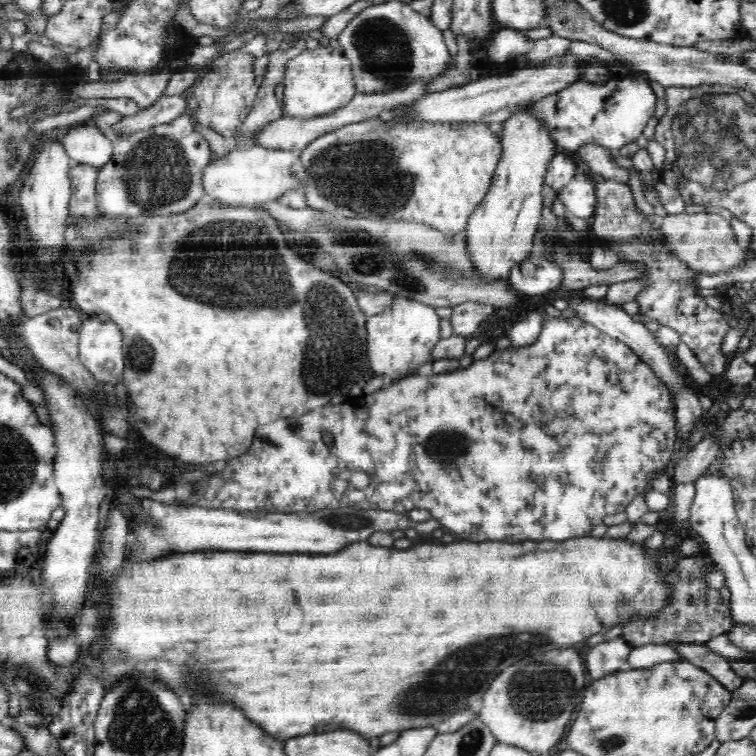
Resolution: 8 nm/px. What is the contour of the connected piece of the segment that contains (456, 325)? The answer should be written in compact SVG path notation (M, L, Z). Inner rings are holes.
M464 302L452 307L451 315L452 334L468 336L478 330L482 322L493 314L495 308L480 302Z

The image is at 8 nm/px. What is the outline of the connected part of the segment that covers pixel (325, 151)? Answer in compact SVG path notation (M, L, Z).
M420 99L414 104L400 104L383 115L341 126L310 142L299 156L306 170L306 183L301 191L306 195L308 206L322 206L318 210L336 210L342 212L338 216L348 218L422 220L425 225L444 234L464 231L470 215L490 190L491 179L501 157L501 140L496 127L484 122L428 123L418 120L418 102Z

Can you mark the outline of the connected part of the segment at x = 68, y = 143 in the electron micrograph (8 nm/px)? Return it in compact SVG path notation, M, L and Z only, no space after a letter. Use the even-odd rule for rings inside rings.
M92 123L66 131L60 141L73 163L92 165L98 170L108 164L114 154L112 142Z

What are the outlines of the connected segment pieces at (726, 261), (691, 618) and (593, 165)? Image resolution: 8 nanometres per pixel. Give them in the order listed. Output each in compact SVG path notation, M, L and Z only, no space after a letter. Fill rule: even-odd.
M716 213L666 214L658 218L664 244L692 270L701 273L725 273L749 258L746 248L736 241L729 221Z
M704 557L682 558L676 561L664 576L664 581L672 585L670 603L660 609L651 619L632 619L624 624L621 637L630 648L640 648L646 644L664 644L672 646L676 642L683 644L706 643L715 636L726 634L732 627L731 607L721 602L721 596L714 588L708 587L706 576L714 566Z
M586 143L578 147L577 152L591 170L596 171L603 178L613 179L615 182L628 186L629 170L620 168L614 161L614 151L604 148L598 143Z

